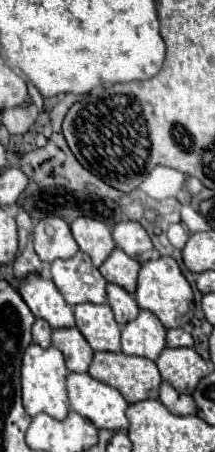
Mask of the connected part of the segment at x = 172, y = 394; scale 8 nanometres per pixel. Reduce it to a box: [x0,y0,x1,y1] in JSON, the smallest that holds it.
[159,381,197,415]

